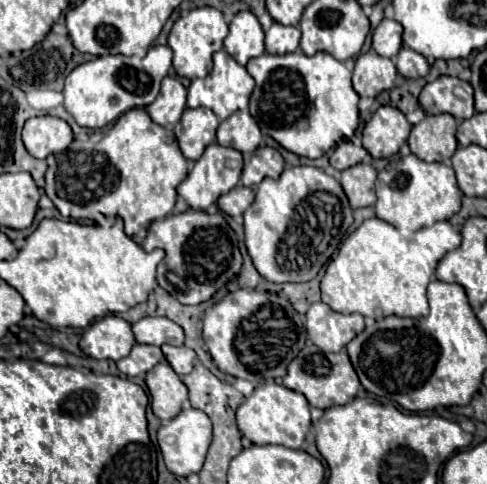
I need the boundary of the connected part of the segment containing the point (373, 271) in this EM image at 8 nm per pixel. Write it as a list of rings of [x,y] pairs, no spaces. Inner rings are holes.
[[[368,218],[364,220],[352,234],[349,234],[340,245],[336,256],[326,266],[326,274],[320,282],[322,290],[322,302],[326,302],[332,310],[340,314],[352,314],[358,312],[368,318],[386,318],[386,316],[428,316],[428,300],[426,300],[426,286],[434,276],[436,264],[442,260],[446,252],[460,246],[460,232],[452,228],[448,220],[436,222],[432,226],[420,228],[412,234],[402,234],[392,224],[380,220],[380,218]]]

